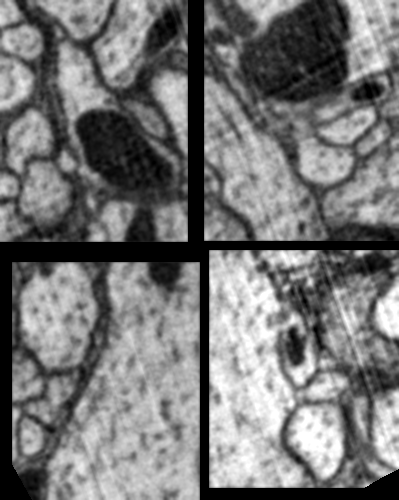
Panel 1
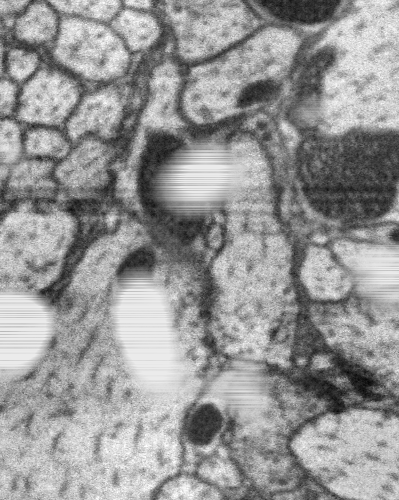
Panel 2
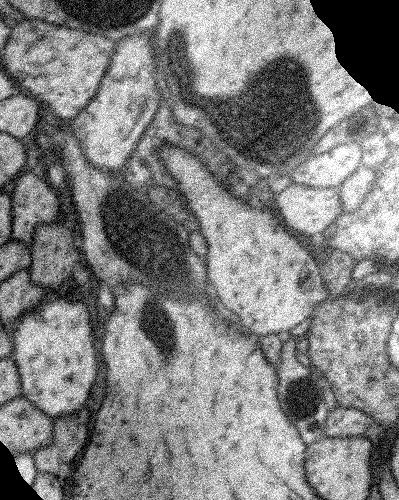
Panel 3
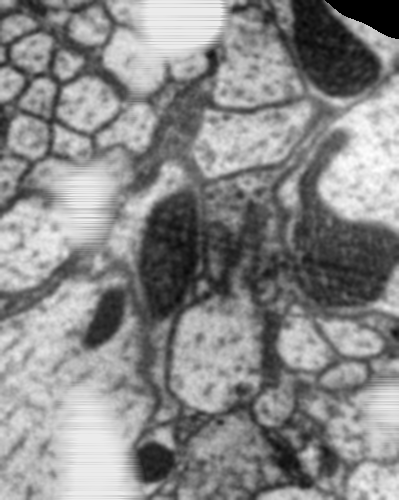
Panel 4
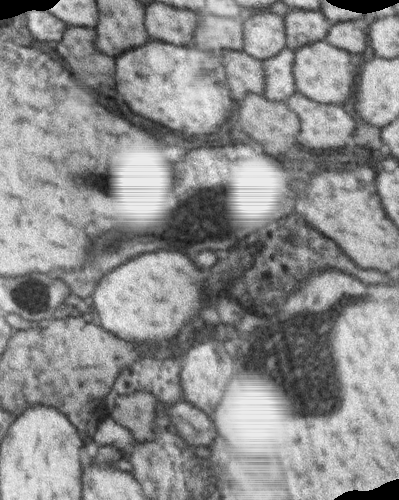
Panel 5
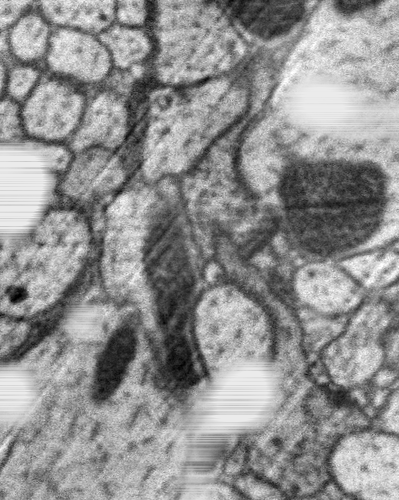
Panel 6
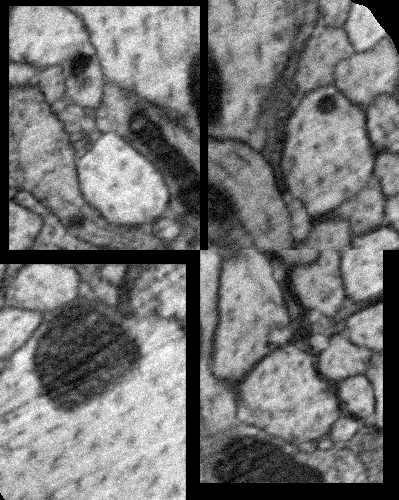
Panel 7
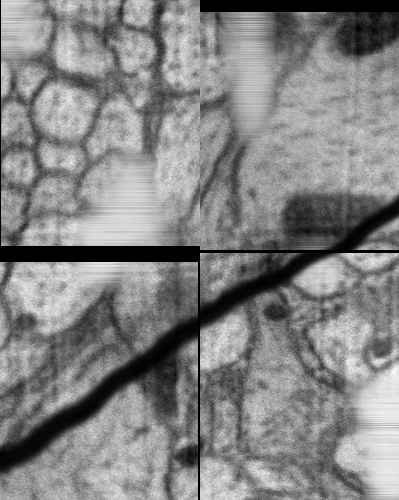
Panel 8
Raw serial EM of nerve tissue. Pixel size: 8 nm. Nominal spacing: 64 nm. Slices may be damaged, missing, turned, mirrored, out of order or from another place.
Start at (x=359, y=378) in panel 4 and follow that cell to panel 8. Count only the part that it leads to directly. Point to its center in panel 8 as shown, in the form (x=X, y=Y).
(x=340, y=342)

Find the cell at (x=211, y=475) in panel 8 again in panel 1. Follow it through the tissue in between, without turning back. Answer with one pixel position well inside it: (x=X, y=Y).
(x=317, y=434)

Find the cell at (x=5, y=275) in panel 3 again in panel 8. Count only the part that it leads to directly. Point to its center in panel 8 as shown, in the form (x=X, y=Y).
(x=73, y=158)

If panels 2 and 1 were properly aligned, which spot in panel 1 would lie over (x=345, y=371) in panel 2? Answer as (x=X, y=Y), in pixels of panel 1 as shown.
(x=386, y=236)

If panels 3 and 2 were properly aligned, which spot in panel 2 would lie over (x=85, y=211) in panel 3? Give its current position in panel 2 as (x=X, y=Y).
(x=140, y=145)

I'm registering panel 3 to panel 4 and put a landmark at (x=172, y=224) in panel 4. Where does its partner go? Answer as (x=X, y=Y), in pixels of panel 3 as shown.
(x=131, y=230)

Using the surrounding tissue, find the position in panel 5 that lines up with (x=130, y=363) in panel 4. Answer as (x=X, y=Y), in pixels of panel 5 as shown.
(x=109, y=231)

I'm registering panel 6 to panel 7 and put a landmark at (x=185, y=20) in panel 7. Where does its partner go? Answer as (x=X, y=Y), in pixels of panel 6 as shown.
(x=89, y=446)

